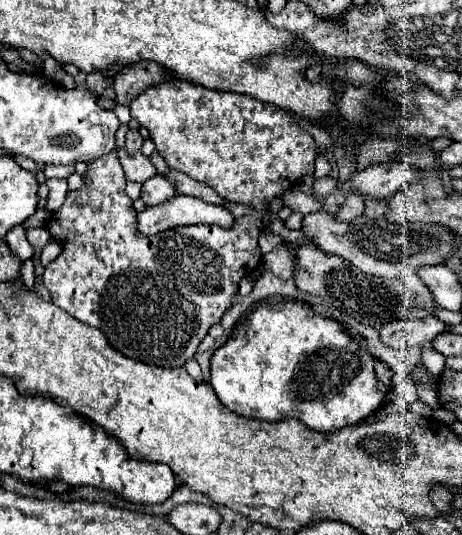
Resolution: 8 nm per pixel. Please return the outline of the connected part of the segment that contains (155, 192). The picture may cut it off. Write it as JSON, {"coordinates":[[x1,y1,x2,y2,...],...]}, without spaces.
{"coordinates":[[152,176,142,184,142,194,140,200,146,206,156,206,168,198,176,196,176,190,172,188,172,184,168,184,168,180,164,180,162,176]]}

